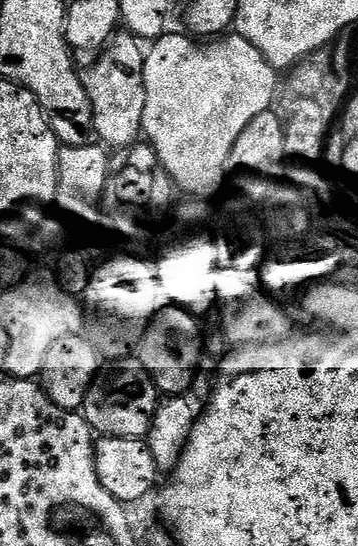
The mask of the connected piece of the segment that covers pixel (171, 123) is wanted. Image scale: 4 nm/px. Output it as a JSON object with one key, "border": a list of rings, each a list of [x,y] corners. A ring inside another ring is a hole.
{"border":[[[165,33],[153,46],[148,46],[145,55],[143,83],[147,87],[147,107],[143,111],[143,123],[141,127],[144,136],[153,146],[153,149],[156,150],[159,159],[169,172],[169,178],[173,180],[174,186],[176,186],[178,190],[186,189],[189,195],[205,195],[201,193],[211,192],[212,189],[224,179],[225,169],[227,173],[227,166],[229,165],[231,147],[235,147],[235,139],[239,139],[239,135],[243,135],[243,127],[247,127],[247,123],[251,123],[251,119],[255,119],[255,115],[268,113],[274,108],[275,98],[279,93],[278,70],[274,69],[265,56],[263,56],[245,37],[240,35],[232,36],[233,37],[226,36],[224,39],[210,40],[213,41],[210,45],[196,45],[196,43],[192,41],[192,39],[194,40],[192,36],[189,36],[189,38],[184,37],[181,33]]]}

